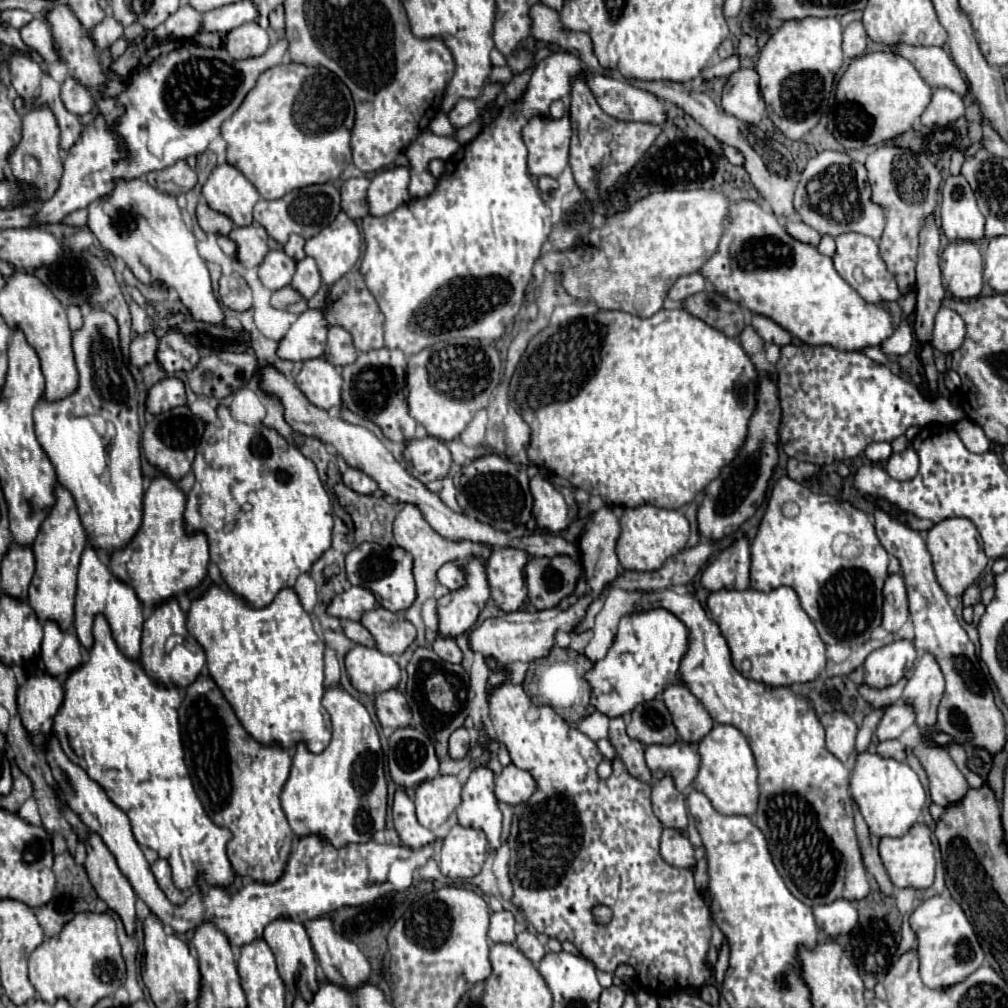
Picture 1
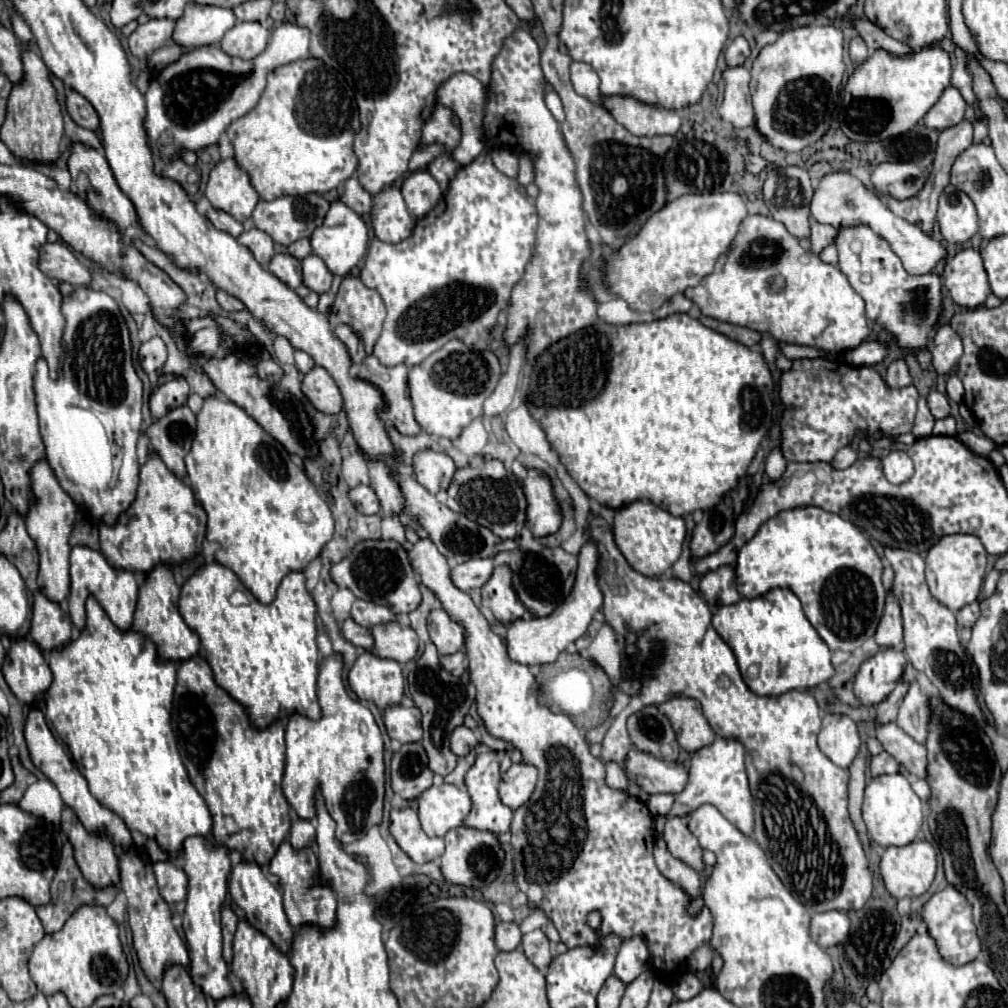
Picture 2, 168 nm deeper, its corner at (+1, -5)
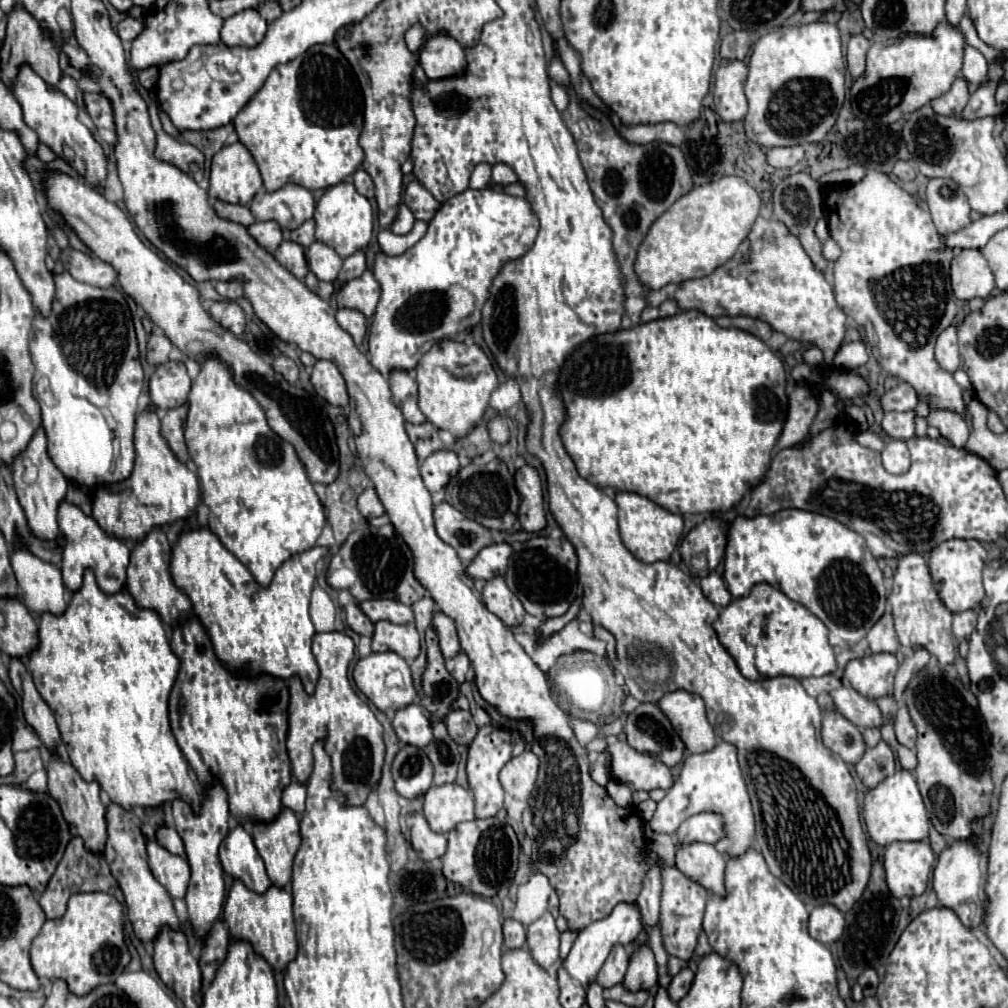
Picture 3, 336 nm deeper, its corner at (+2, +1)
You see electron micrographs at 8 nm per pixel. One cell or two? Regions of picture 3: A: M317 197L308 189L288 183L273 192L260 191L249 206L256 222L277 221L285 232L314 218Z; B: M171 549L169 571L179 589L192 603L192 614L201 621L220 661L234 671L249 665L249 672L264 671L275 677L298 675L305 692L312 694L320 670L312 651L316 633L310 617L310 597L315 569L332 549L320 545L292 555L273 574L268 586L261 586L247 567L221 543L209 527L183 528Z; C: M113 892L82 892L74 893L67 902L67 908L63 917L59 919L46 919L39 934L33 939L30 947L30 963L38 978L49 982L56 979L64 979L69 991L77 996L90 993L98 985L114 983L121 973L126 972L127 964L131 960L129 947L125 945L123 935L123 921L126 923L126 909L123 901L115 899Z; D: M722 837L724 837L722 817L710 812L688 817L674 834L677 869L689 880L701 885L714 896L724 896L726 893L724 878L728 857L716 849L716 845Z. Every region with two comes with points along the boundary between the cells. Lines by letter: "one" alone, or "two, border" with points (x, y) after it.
A: one
B: one
C: one
D: two, border (715, 845), (708, 842), (694, 841), (676, 846)

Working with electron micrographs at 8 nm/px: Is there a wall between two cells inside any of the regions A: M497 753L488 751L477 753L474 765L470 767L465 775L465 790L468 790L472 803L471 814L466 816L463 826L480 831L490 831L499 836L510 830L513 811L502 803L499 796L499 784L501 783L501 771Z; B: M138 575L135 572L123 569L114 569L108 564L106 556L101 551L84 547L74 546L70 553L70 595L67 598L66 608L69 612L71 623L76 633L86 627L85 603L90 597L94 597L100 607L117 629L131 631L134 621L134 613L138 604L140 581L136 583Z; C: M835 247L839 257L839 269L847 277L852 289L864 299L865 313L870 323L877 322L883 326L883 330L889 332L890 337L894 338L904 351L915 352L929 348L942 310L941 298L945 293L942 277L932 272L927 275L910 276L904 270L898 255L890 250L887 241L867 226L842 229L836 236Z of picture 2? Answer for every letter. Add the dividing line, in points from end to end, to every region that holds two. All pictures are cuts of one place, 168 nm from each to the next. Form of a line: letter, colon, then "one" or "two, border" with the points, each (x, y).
A: one
B: one
C: one

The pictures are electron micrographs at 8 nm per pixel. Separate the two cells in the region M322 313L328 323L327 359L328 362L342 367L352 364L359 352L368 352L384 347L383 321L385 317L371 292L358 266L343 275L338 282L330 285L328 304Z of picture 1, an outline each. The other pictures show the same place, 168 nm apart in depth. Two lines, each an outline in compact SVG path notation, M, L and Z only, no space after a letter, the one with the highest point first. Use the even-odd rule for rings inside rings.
M358 266L349 270L338 282L330 285L328 304L322 313L327 320L328 327L341 326L350 332L355 348L359 352L368 352L368 350L384 347L383 321L385 321L385 317L373 294L367 289Z
M341 326L328 327L326 349L328 362L342 367L355 362L359 353L350 332Z

